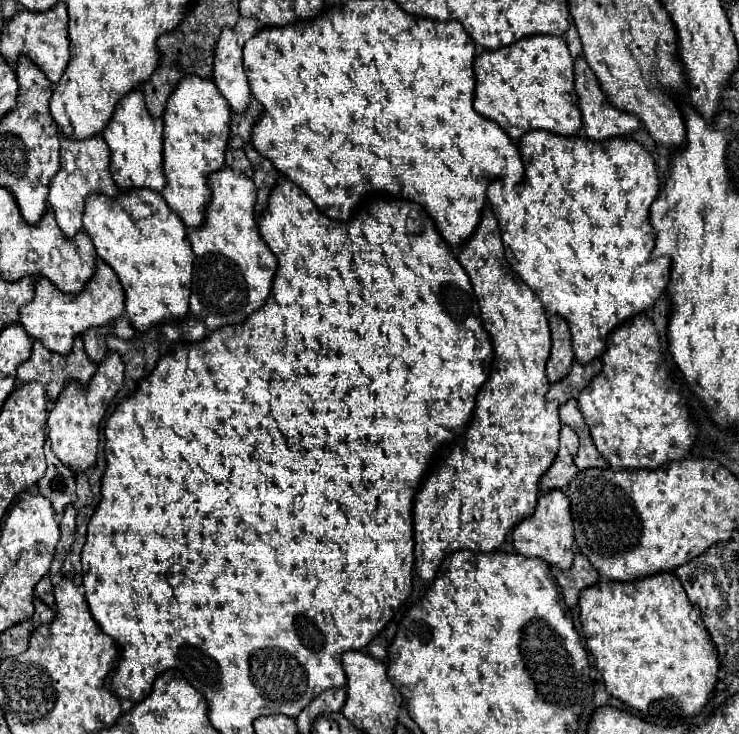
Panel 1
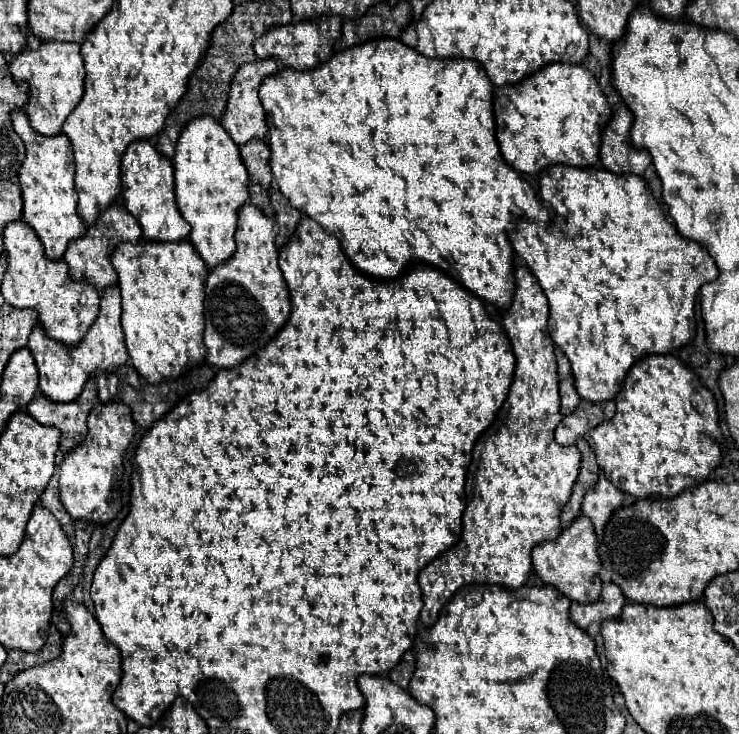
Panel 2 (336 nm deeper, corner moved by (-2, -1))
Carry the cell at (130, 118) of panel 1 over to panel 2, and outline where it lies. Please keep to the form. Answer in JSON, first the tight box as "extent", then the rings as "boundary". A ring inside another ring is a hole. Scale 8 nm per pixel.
{"extent":[120,139,190,241],"boundary":[[[138,139],[126,149],[120,169],[122,169],[120,179],[124,207],[138,219],[144,239],[154,241],[180,241],[182,237],[188,239],[190,225],[182,219],[174,201],[174,175],[170,159],[158,155],[158,151],[152,147],[148,139]]]}

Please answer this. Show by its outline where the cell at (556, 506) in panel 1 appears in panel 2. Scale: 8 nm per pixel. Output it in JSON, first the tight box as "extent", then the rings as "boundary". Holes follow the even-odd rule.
{"extent":[532,515,602,603],"boundary":[[[580,515],[566,527],[562,527],[558,539],[544,541],[532,549],[532,565],[538,577],[546,583],[562,591],[568,599],[580,603],[592,603],[598,599],[602,581],[600,581],[600,557],[596,553],[598,543],[594,535],[594,527],[590,519]]]}

